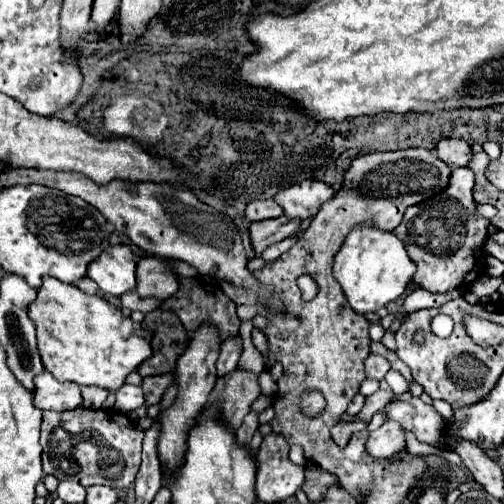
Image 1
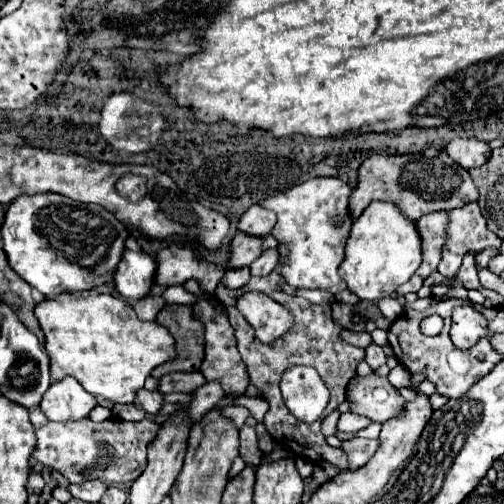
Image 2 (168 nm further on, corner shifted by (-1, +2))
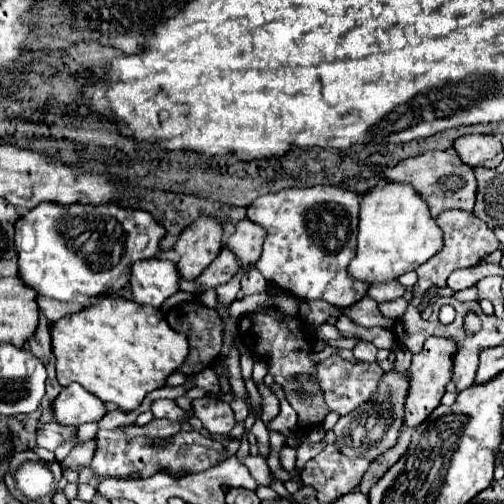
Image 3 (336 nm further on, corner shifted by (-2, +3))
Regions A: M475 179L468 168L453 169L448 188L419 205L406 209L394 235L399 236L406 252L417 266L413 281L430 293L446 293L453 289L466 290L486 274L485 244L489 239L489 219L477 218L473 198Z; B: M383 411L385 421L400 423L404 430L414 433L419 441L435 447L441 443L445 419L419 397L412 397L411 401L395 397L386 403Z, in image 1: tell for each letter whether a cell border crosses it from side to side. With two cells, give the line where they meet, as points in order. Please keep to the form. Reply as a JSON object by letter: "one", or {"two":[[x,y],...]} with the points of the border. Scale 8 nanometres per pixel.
{"A":"one","B":"one"}

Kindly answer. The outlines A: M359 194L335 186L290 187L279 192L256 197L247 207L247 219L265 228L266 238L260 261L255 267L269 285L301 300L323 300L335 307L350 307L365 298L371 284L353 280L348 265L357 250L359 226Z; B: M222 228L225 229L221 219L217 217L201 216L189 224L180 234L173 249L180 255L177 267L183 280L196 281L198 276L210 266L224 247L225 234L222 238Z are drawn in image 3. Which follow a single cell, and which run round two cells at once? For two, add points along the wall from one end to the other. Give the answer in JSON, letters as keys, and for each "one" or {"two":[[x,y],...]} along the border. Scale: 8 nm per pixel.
{"A":"one","B":"one"}

